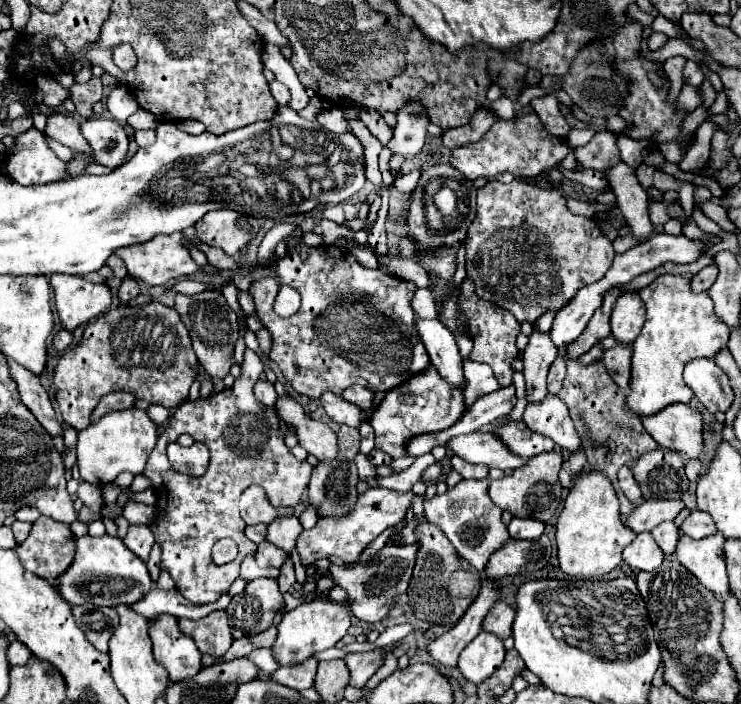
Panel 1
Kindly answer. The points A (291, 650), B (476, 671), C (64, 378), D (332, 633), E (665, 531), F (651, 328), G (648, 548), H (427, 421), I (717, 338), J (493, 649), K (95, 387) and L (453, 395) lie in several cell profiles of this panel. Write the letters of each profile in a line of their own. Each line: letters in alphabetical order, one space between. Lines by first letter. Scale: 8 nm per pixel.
A D
B J
C K
E
F I
G
H L

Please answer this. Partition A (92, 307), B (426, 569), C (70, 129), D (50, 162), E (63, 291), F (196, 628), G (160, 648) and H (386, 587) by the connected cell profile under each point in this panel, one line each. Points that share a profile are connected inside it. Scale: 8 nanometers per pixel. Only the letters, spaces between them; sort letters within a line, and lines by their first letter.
A E
B
C
D
F
G
H

